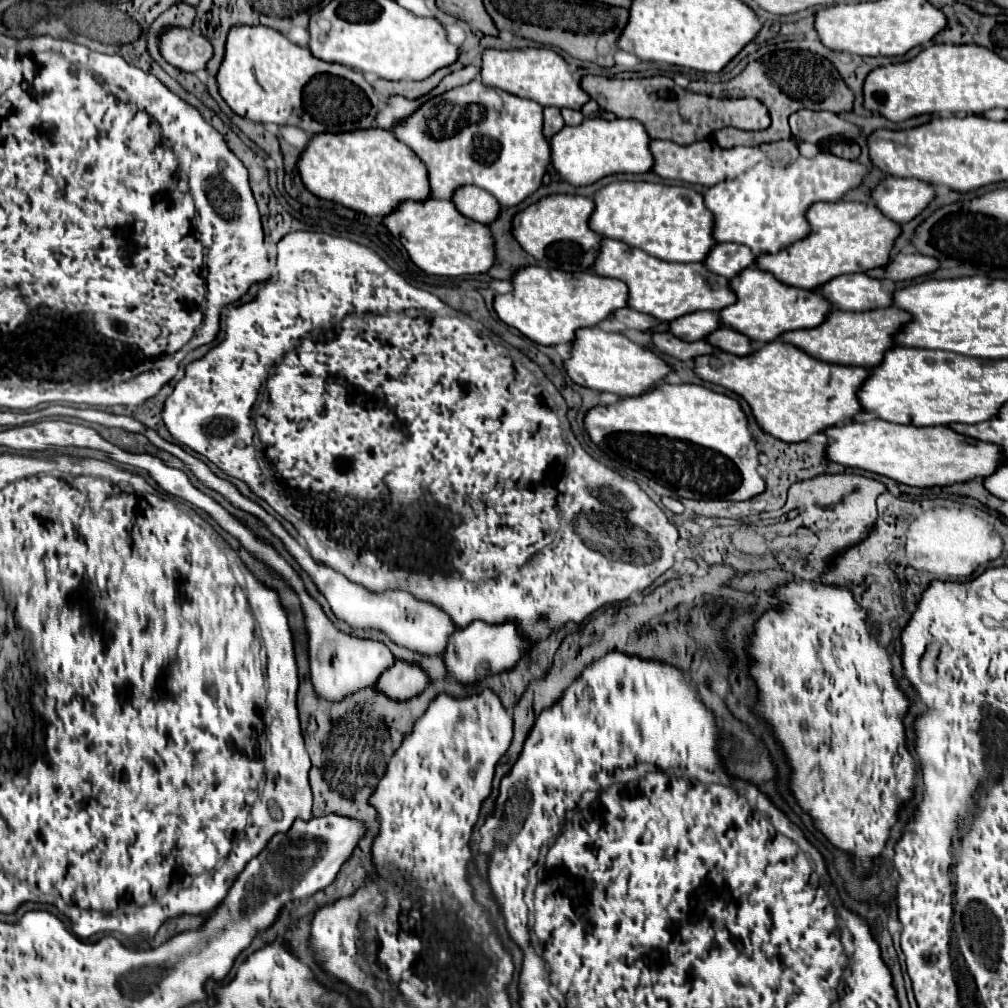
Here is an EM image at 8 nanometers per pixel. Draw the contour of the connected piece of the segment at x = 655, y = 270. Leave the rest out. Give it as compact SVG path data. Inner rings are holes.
M610 238L600 242L598 258L590 270L604 278L622 280L628 286L628 308L650 314L662 322L670 322L696 310L718 312L728 306L728 302L732 302L732 294L728 294L728 278L712 276L702 264L674 264L658 260L638 248ZM710 280L716 282L716 288L710 284Z

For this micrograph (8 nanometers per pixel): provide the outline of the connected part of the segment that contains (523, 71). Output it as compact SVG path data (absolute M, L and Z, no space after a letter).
M488 48L482 52L482 68L480 78L484 86L502 88L504 92L512 92L520 98L536 100L540 106L556 106L556 108L574 108L580 110L588 96L574 82L568 72L568 64L550 48L524 48L524 50L494 50Z

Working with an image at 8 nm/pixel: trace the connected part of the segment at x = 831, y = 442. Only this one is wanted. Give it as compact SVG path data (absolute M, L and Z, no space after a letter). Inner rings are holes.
M876 418L866 424L860 424L854 420L836 424L836 426L830 426L828 430L824 430L824 434L828 438L826 460L848 466L848 468L858 468L858 470L880 474L880 476L888 476L888 478L908 484L908 486L950 486L954 482L966 482L976 476L986 478L1000 464L1000 448L996 448L992 444L978 442L968 436L960 436L954 430L950 430L948 426L932 426L932 428L900 426L900 424L890 424L890 422Z

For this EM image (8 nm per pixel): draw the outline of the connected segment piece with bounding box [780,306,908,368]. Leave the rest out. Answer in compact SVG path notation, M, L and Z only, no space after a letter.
M896 306L876 308L876 310L866 310L866 312L832 310L830 314L826 314L826 318L820 326L784 332L780 336L780 340L800 348L808 356L822 360L822 362L872 368L880 360L880 354L884 354L884 350L888 350L888 346L894 346L892 334L896 334L896 330L900 328L900 322L904 322L904 318L908 318L908 316L904 314L904 310L900 310Z

